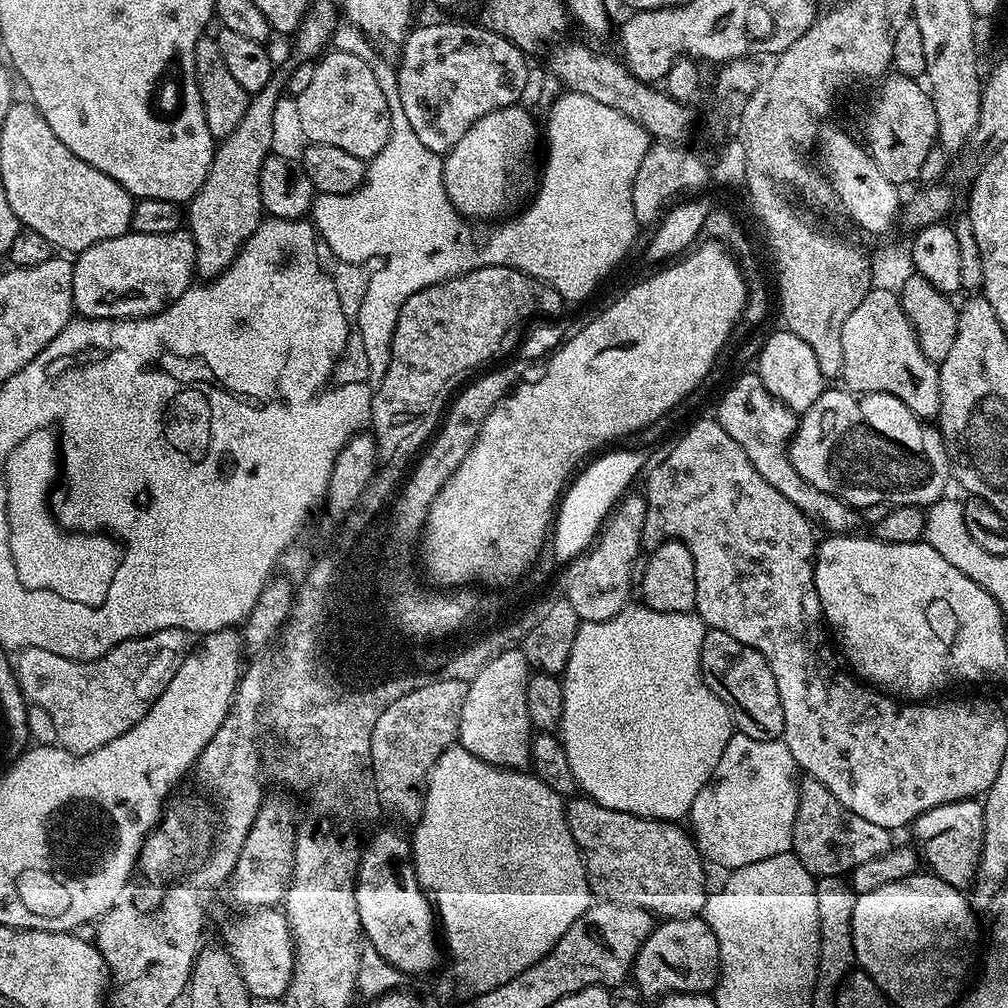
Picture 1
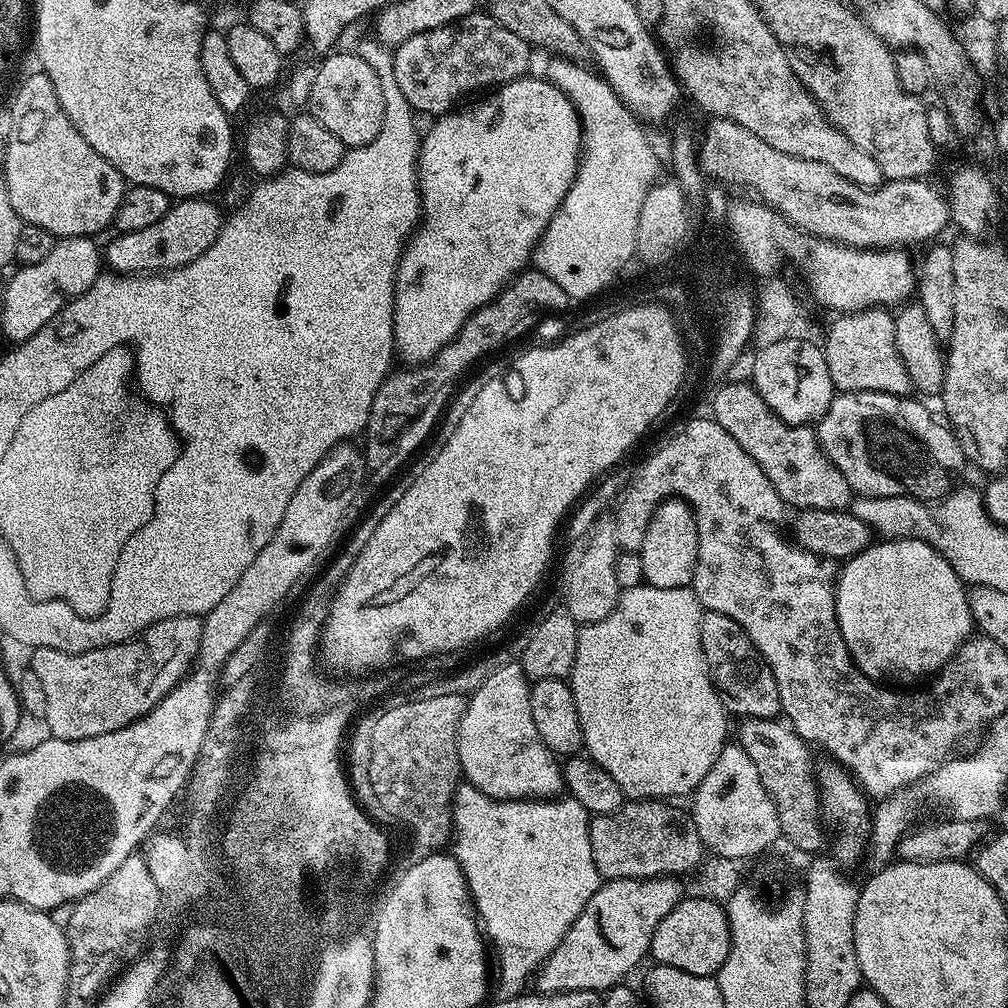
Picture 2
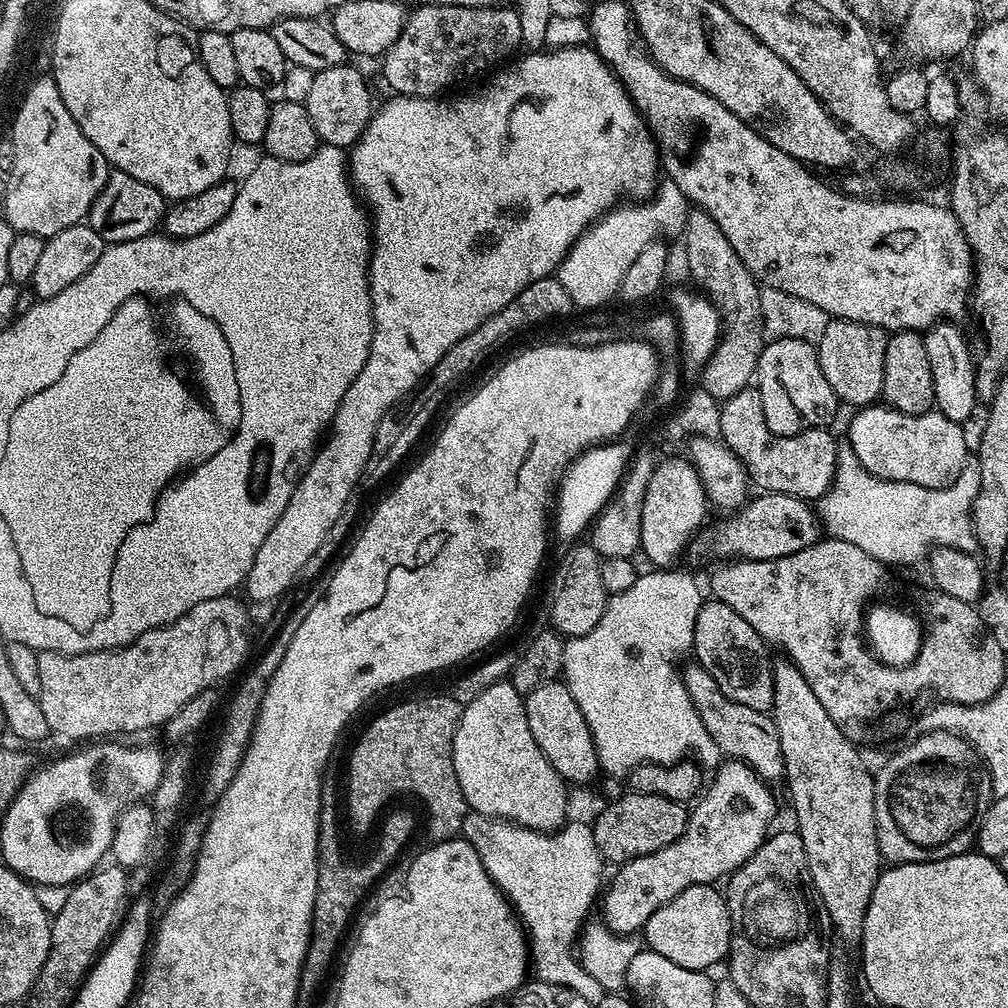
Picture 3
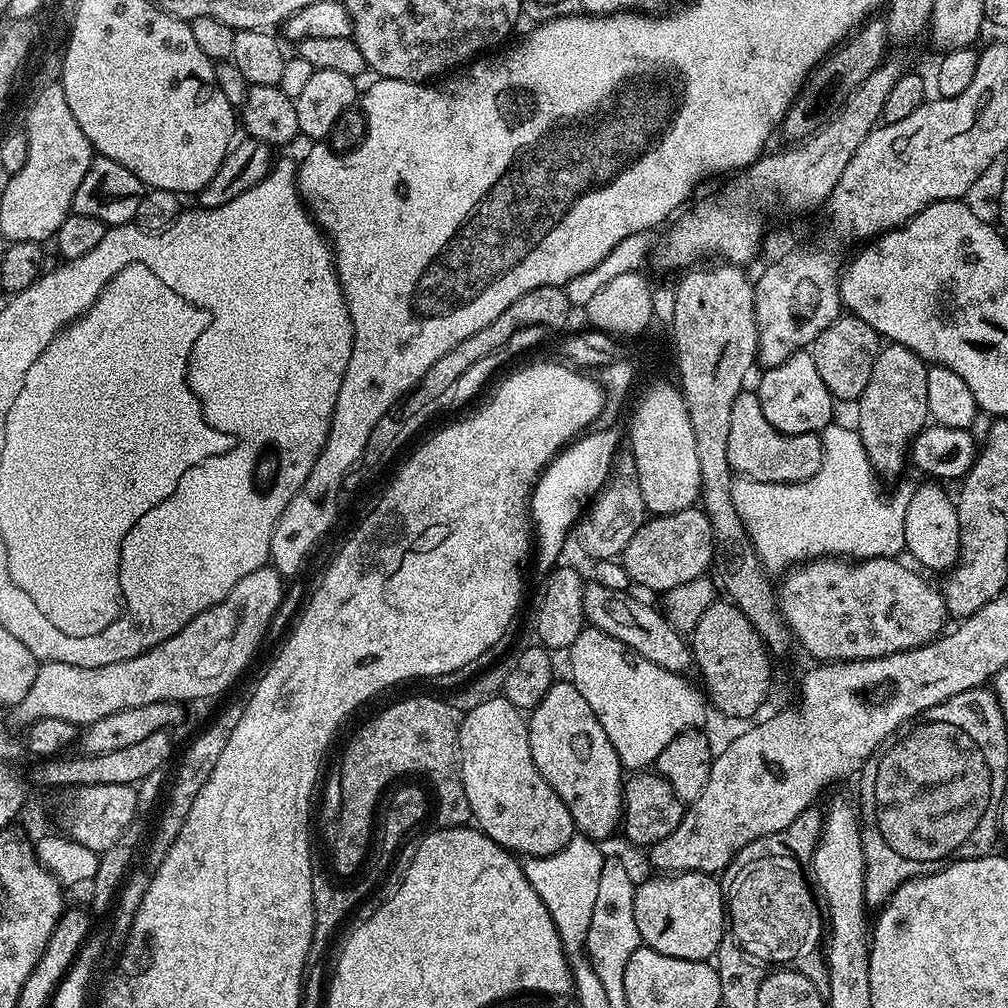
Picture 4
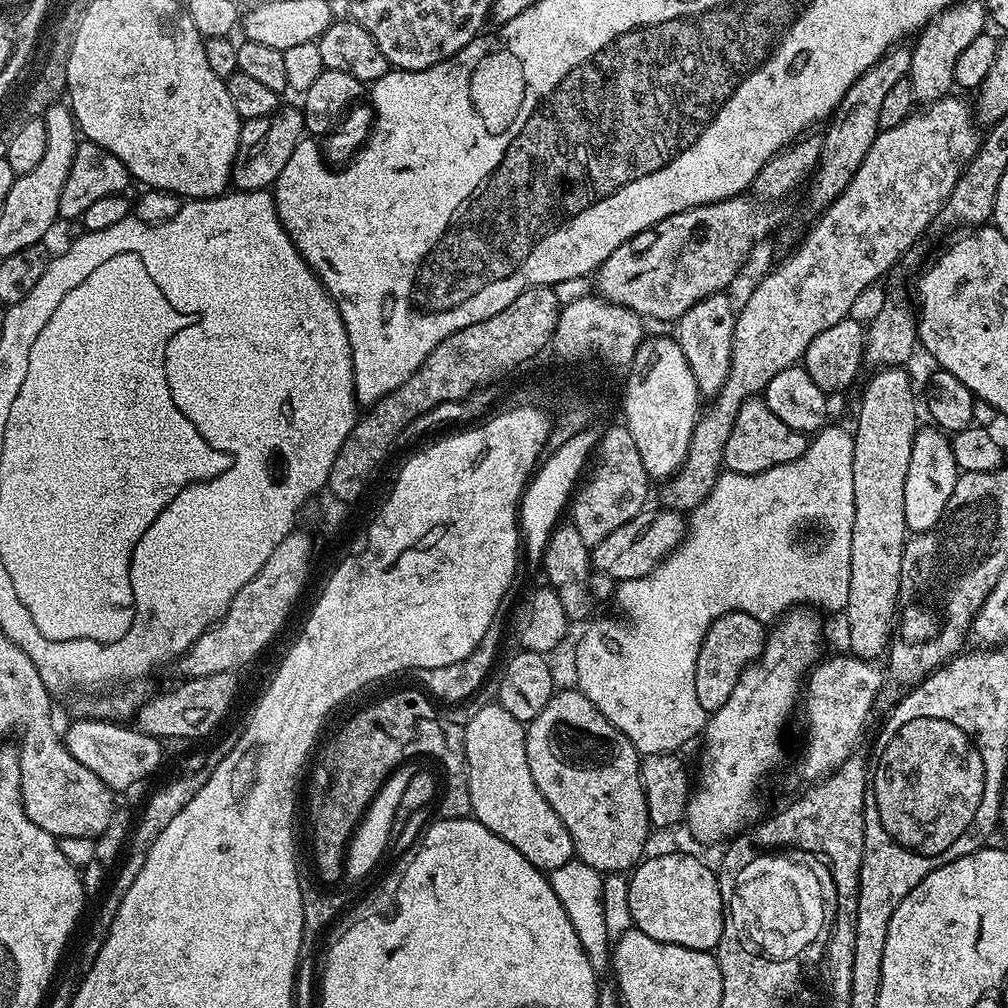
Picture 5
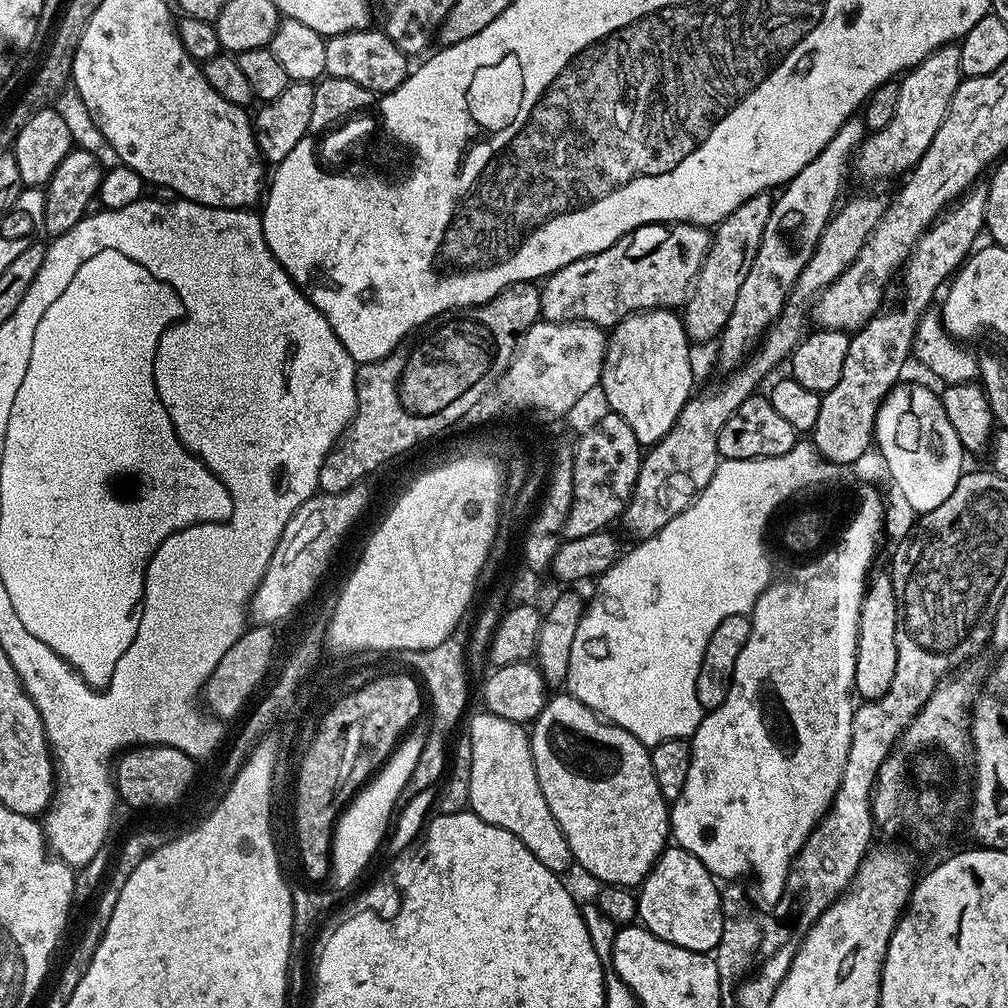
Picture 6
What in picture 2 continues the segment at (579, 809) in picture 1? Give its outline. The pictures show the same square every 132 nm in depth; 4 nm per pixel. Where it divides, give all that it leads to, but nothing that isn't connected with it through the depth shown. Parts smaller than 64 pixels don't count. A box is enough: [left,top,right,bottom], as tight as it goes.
[588,800,706,881]

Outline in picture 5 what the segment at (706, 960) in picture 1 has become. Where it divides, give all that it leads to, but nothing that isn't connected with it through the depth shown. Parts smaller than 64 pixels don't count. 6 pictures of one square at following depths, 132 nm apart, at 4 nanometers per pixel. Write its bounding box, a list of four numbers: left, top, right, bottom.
[628,852,724,952]

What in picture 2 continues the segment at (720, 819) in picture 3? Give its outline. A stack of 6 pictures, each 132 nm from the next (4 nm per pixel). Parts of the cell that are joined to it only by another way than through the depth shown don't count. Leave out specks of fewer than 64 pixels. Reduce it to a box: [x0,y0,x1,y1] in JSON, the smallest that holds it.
[534,876,685,994]

